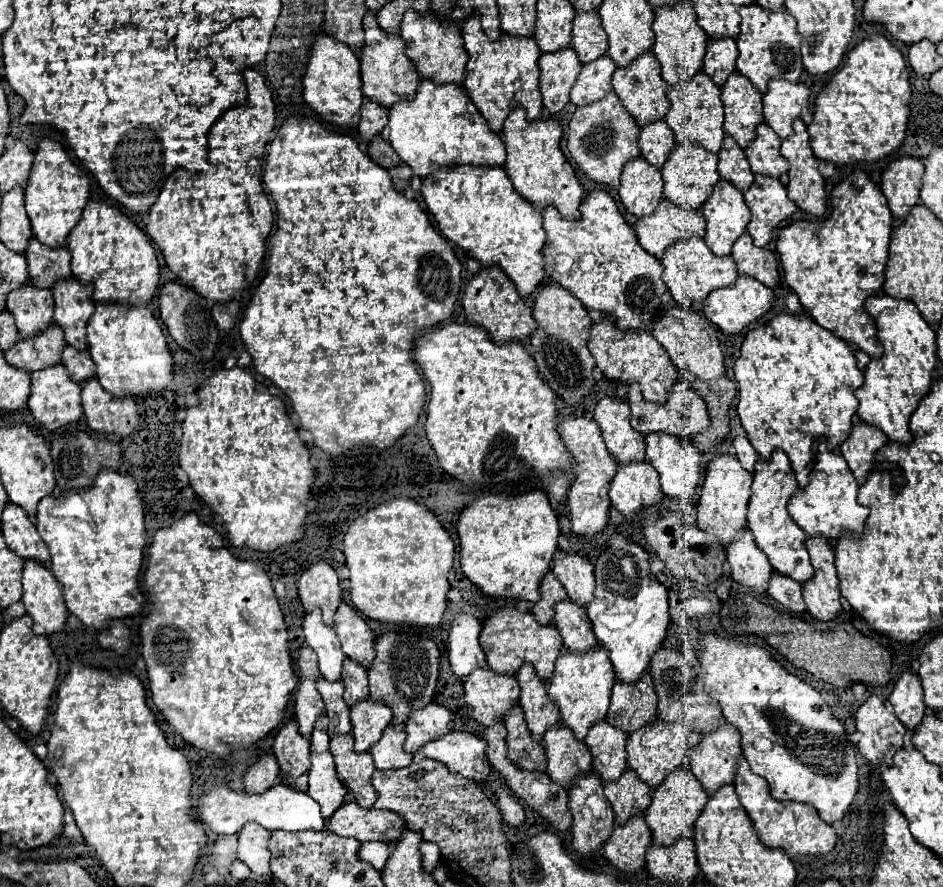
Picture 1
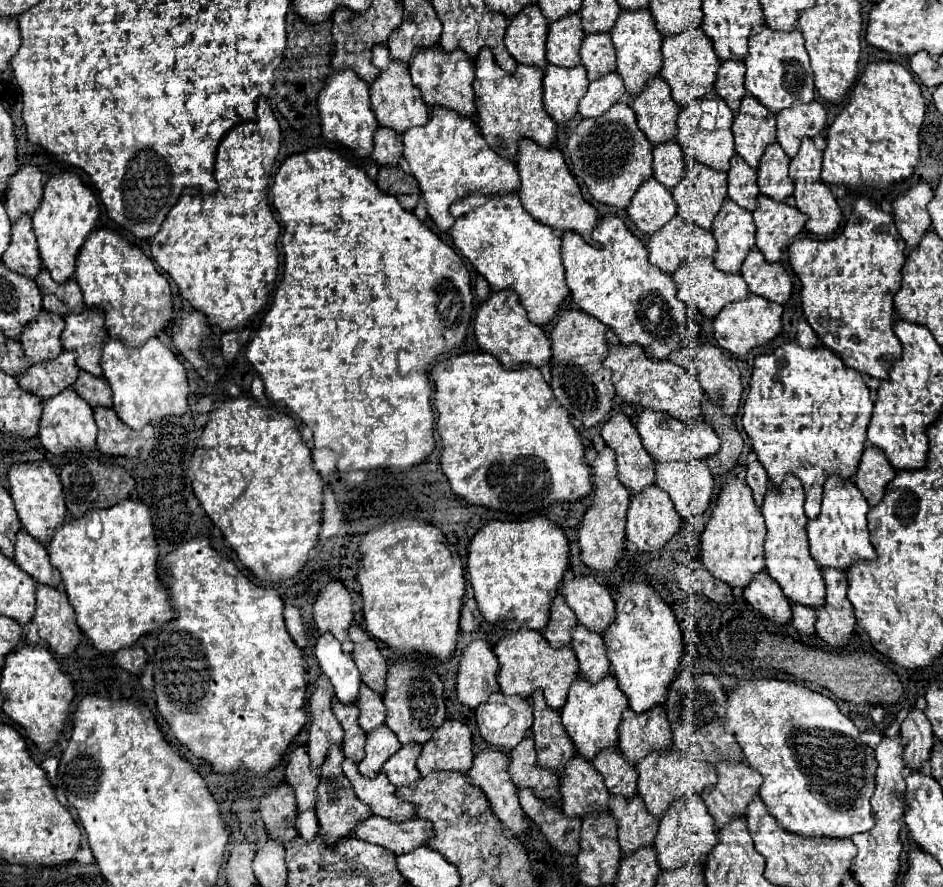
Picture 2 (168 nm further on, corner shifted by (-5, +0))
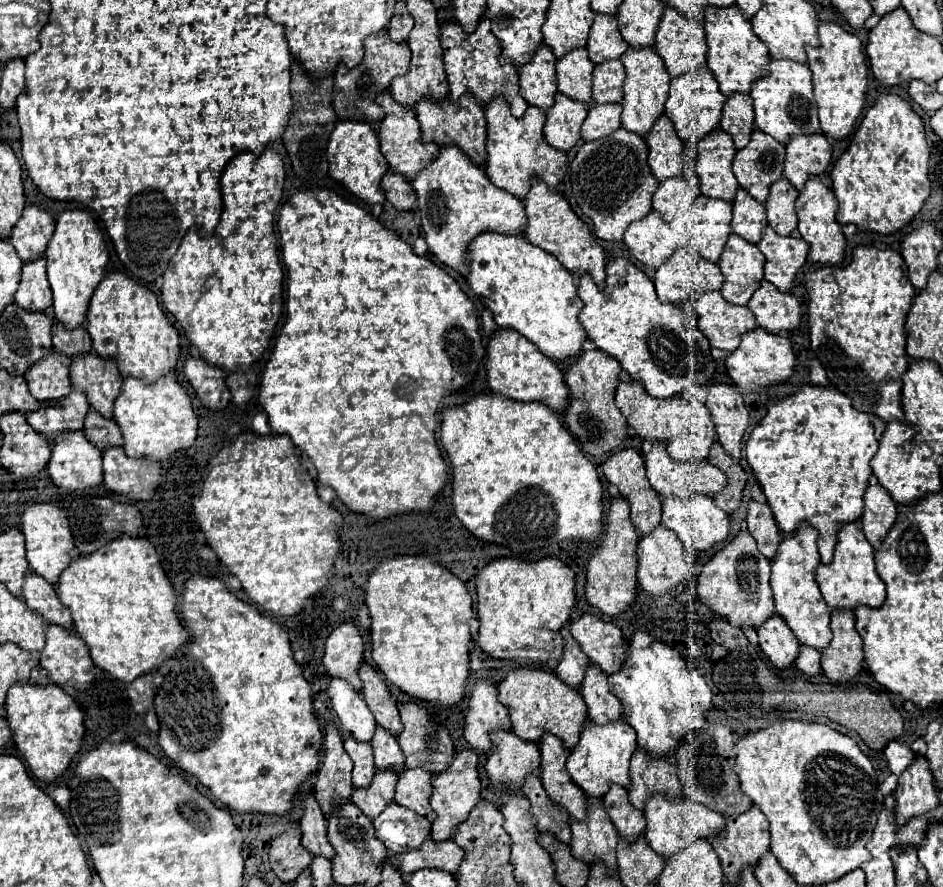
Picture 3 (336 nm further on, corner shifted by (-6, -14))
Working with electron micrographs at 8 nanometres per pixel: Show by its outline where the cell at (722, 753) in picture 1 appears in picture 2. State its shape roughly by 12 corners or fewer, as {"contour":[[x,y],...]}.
{"contour":[[719,762],[703,802],[723,830],[745,818],[763,778],[747,762]]}

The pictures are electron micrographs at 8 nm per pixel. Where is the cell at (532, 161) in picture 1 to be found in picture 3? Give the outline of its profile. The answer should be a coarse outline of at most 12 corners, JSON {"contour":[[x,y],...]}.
{"contour":[[538,176],[524,198],[530,244],[604,288],[590,226]]}

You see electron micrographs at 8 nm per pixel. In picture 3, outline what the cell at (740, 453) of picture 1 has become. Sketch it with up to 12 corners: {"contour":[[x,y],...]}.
{"contour":[[750,500],[746,522],[766,558],[774,558],[780,530],[766,502]]}

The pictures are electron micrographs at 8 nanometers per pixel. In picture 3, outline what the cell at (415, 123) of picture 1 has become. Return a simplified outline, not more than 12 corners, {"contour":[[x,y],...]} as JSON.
{"contour":[[458,146],[416,174],[430,252],[466,276],[476,234],[518,234],[522,200]]}

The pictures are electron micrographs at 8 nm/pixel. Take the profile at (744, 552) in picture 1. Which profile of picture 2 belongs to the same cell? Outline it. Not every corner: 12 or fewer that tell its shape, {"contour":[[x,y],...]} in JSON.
{"contour":[[767,572],[743,596],[775,626],[791,620],[791,604]]}

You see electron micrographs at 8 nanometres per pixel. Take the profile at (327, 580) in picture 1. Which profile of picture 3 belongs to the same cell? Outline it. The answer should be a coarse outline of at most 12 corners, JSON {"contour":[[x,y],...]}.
{"contour":[[342,622],[326,638],[330,676],[362,688],[358,668],[364,646],[358,628]]}

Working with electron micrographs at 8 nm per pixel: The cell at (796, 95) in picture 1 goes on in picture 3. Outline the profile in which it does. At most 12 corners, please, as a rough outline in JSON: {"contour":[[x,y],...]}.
{"contour":[[822,132],[796,134],[784,176],[802,190],[824,174],[832,146]]}

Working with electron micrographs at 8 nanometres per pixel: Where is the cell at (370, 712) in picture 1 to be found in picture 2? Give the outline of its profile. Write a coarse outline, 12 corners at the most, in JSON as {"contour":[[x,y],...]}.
{"contour":[[381,726],[367,734],[361,776],[375,778],[401,748],[397,736]]}

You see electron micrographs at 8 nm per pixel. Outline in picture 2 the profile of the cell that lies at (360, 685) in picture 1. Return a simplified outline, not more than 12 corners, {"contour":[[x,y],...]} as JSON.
{"contour":[[365,684],[357,708],[363,732],[385,724],[385,704]]}

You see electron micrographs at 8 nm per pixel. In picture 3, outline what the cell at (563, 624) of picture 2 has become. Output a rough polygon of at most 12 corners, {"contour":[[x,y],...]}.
{"contour":[[562,626],[564,652],[556,664],[562,682],[580,688],[590,664],[582,648]]}

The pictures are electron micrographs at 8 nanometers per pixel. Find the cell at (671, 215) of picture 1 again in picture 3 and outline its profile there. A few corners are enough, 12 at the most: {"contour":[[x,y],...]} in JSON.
{"contour":[[678,248],[654,274],[660,302],[720,290],[716,262]]}

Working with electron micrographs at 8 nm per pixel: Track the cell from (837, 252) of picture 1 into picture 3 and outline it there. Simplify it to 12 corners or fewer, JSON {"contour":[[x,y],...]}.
{"contour":[[902,256],[804,272],[808,330],[858,410],[902,418]]}

